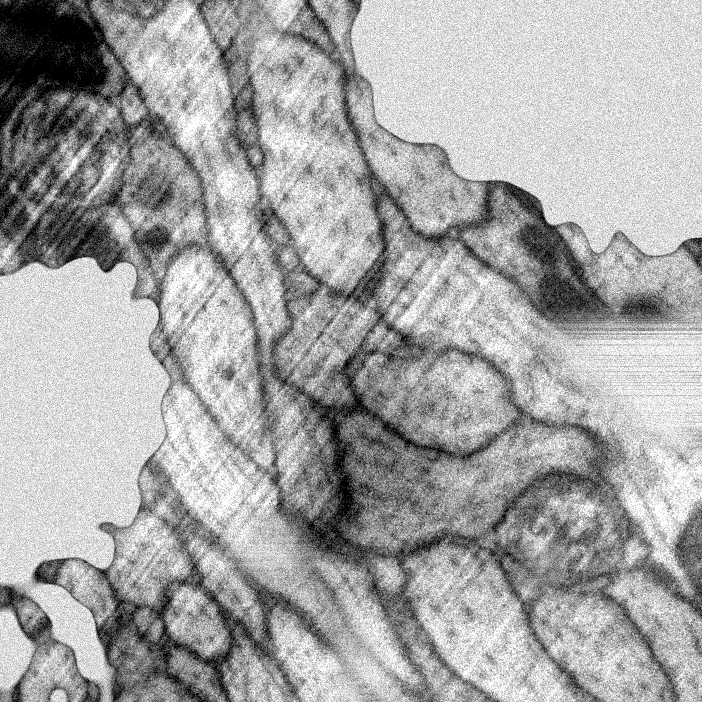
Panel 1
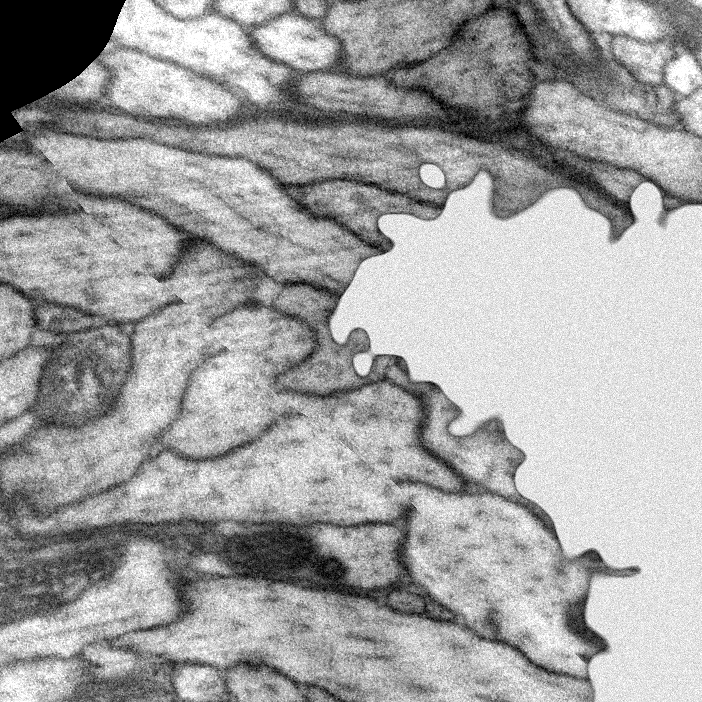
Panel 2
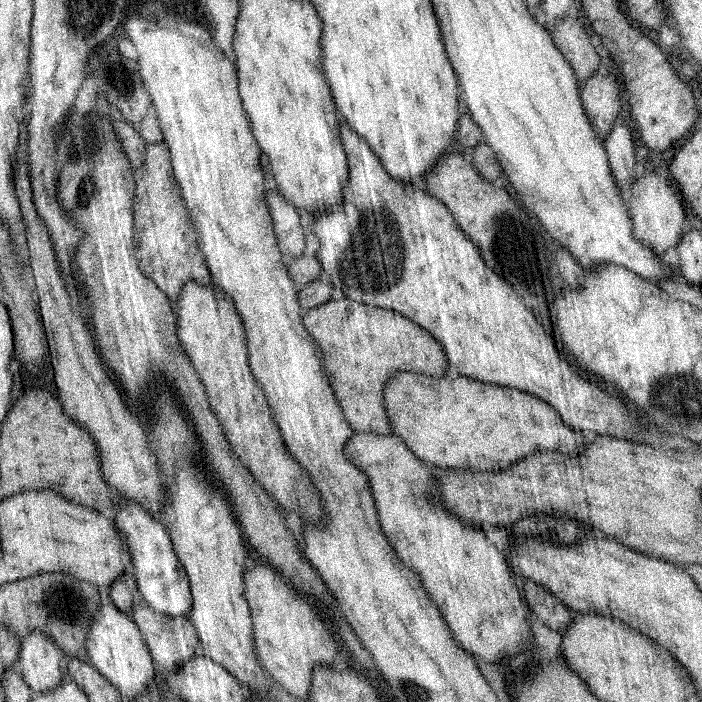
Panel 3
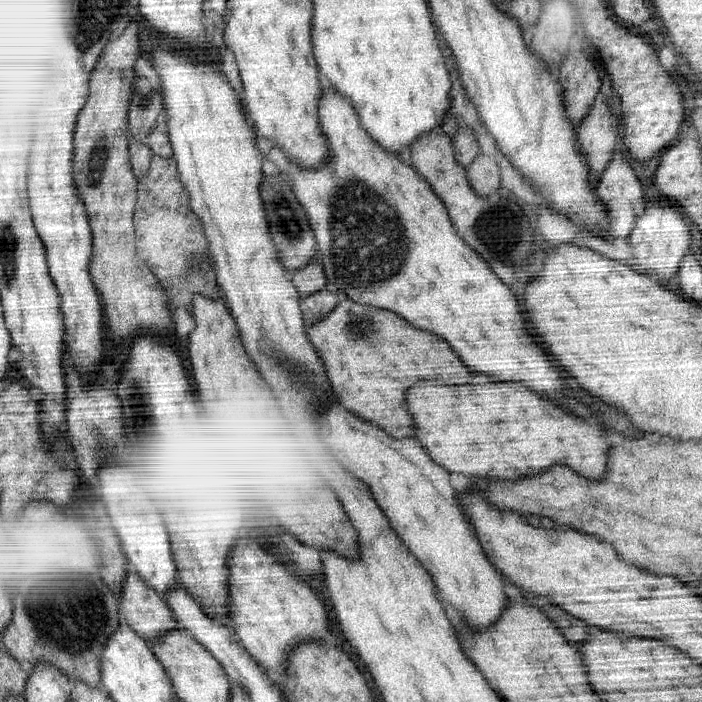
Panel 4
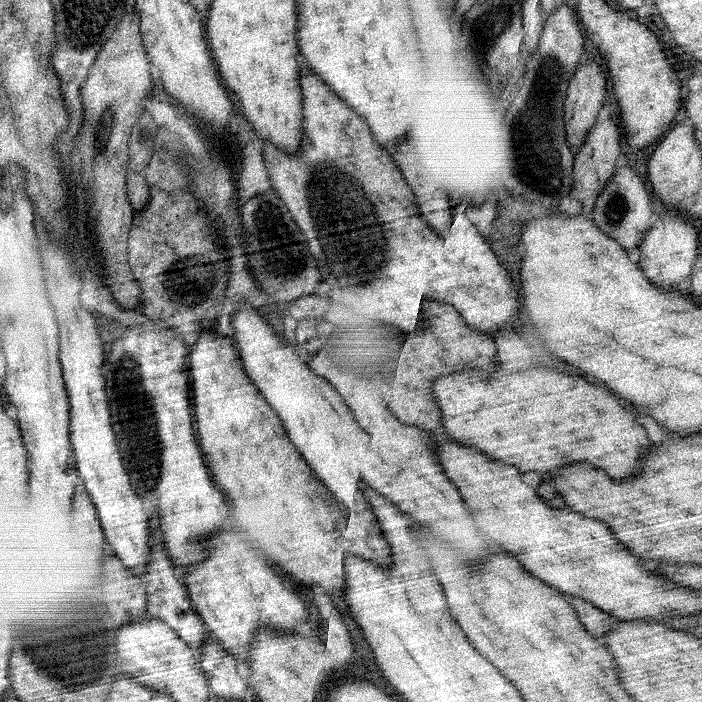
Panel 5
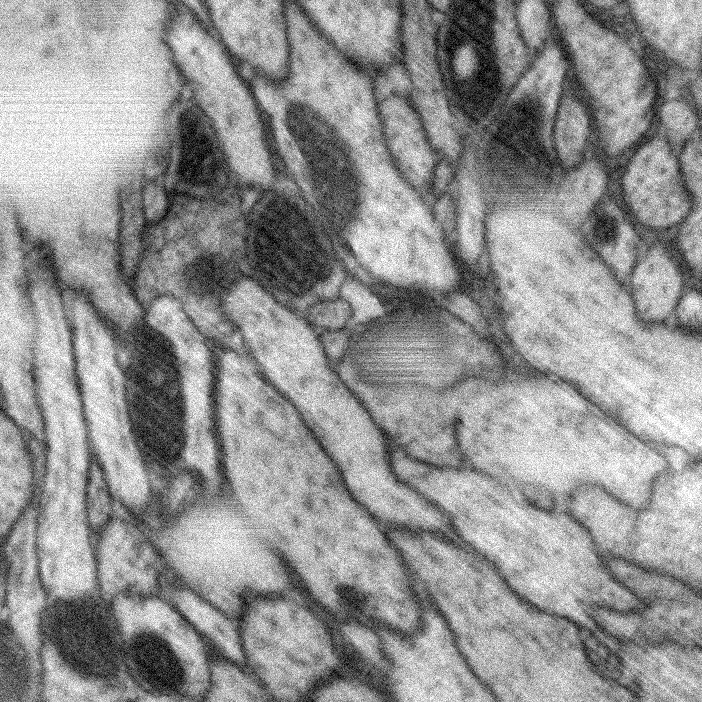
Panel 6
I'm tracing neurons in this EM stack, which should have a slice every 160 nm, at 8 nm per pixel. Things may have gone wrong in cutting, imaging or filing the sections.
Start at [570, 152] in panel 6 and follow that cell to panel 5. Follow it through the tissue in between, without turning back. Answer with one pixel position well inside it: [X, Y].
[588, 89]

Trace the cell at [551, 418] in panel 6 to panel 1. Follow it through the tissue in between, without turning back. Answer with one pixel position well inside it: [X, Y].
[451, 402]

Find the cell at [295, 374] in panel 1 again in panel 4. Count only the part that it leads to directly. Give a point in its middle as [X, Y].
[372, 357]

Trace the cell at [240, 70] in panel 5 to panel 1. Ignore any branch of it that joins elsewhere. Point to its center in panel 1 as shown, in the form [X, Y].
[315, 175]

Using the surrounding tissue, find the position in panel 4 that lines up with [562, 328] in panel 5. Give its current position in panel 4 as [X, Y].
[556, 346]

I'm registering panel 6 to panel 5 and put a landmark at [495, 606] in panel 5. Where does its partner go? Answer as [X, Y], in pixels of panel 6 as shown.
[498, 638]

